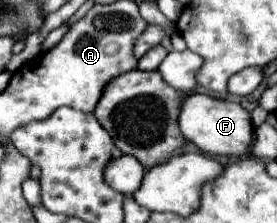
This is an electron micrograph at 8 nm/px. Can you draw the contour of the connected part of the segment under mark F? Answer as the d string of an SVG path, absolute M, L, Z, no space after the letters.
M183 92L181 94L181 112L179 112L179 130L185 140L197 144L207 154L221 156L245 156L253 142L253 124L245 108L235 102L219 100L209 94Z

